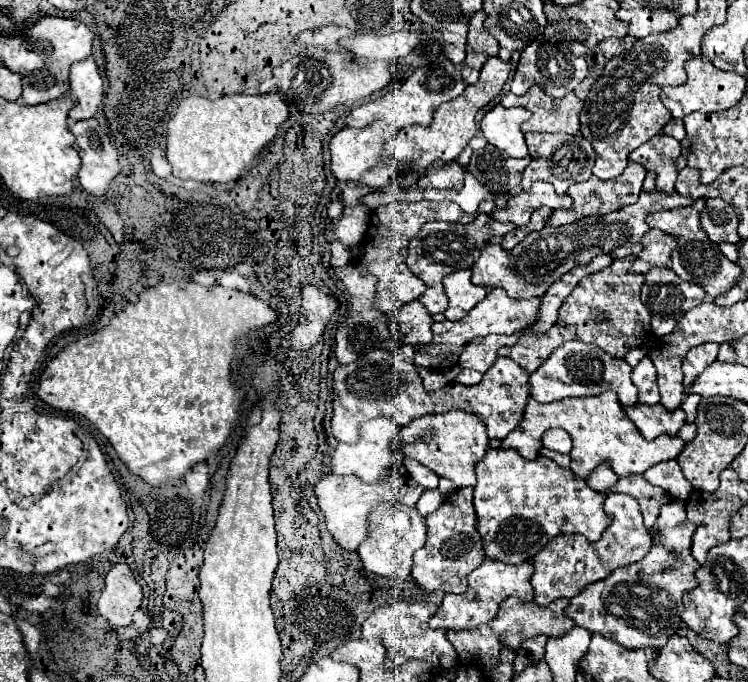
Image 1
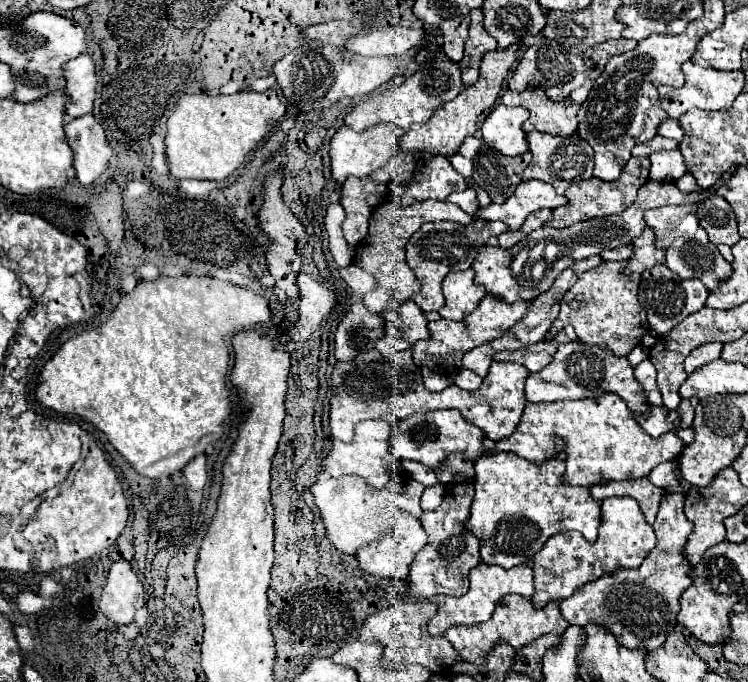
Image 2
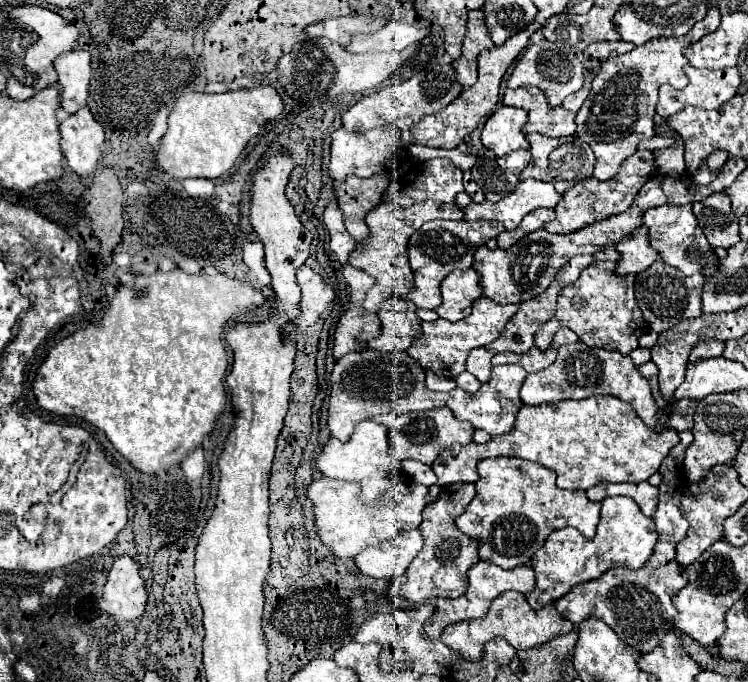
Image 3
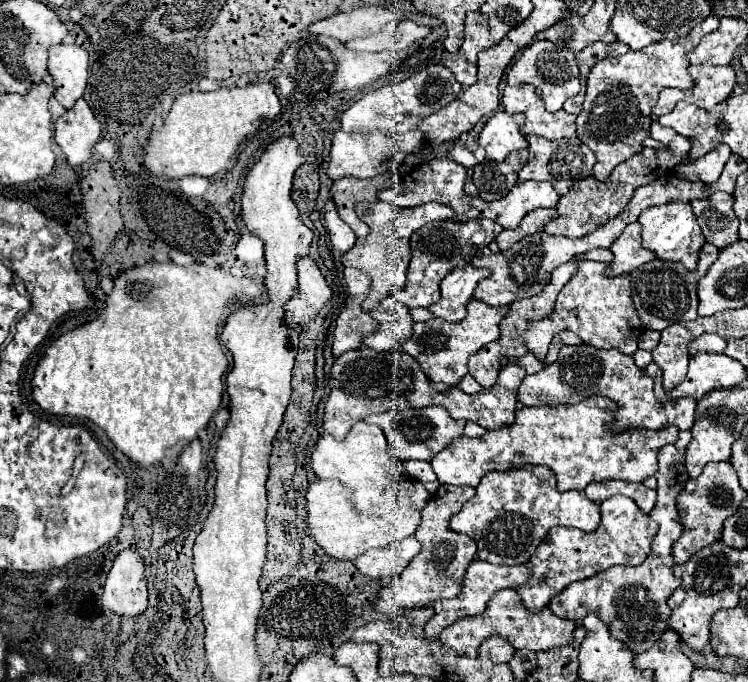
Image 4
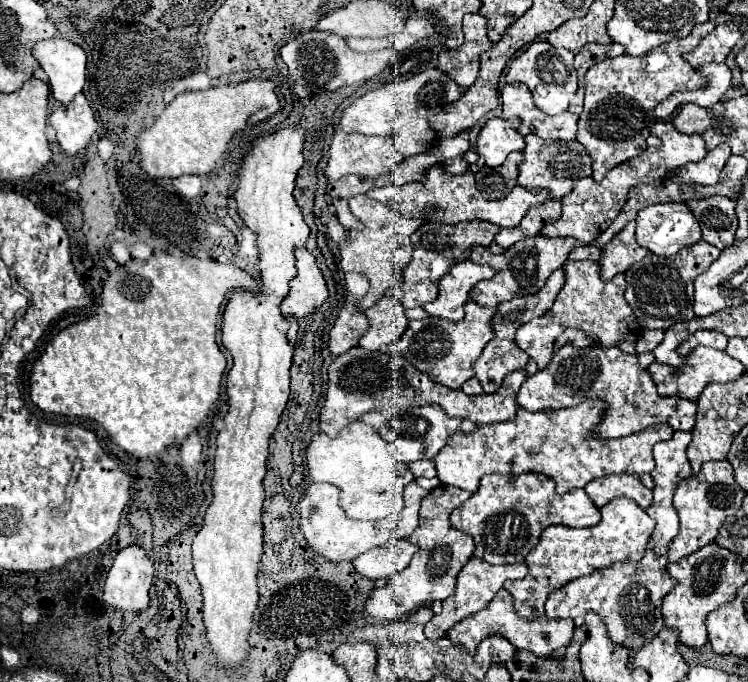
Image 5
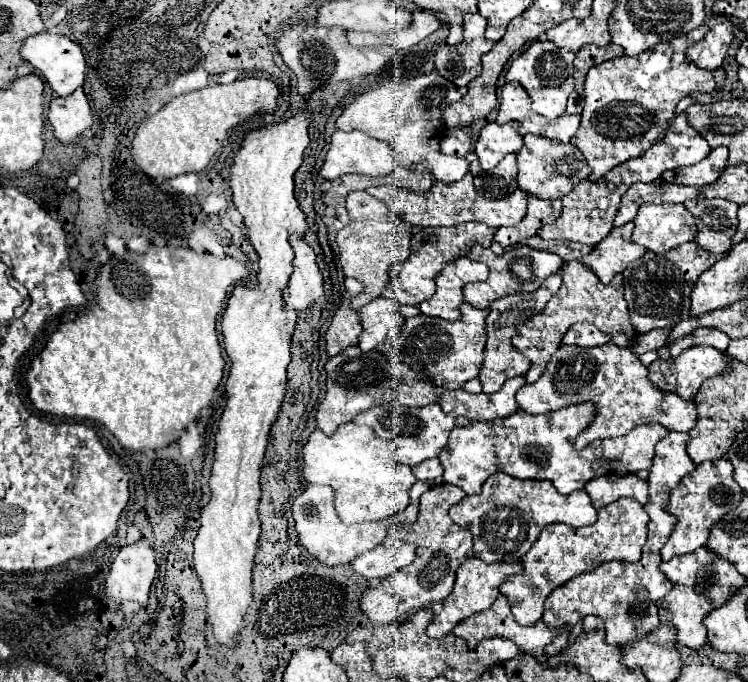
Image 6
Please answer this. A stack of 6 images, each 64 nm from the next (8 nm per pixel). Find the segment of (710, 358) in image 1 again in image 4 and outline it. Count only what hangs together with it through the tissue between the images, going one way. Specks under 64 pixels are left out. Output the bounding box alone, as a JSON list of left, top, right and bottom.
[690,336,726,356]

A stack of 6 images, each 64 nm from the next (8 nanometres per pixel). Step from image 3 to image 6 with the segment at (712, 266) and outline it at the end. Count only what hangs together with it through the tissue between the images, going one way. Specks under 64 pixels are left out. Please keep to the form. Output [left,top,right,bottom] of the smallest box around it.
[632,204,696,254]

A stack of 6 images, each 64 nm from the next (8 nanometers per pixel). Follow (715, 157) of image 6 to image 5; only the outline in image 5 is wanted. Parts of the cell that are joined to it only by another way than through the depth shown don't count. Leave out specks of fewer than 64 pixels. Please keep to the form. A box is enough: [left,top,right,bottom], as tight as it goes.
[668,144,730,184]

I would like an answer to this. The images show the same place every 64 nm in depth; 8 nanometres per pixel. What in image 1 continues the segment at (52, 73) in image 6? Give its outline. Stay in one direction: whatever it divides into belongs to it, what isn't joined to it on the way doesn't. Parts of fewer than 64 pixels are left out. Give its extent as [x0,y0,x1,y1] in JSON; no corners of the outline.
[70,60,104,122]

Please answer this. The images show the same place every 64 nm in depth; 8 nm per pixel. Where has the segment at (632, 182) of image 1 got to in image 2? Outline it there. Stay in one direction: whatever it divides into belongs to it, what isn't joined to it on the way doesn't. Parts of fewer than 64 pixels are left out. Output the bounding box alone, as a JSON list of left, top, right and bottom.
[548,158,650,228]

